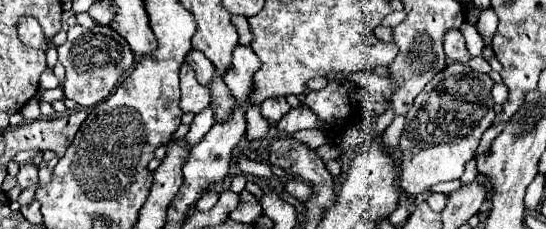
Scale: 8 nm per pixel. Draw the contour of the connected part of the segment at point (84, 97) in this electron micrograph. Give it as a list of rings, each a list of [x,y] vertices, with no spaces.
[[[72,26],[68,30],[66,42],[58,46],[58,60],[66,66],[66,80],[62,82],[64,98],[70,98],[88,108],[100,104],[104,98],[110,96],[112,88],[134,64],[134,54],[128,42],[110,26]]]

